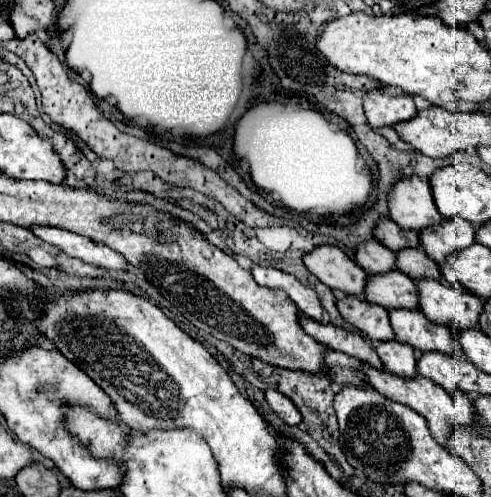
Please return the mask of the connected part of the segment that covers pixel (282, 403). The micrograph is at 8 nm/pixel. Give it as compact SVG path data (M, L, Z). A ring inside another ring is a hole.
M266 390L266 402L270 404L270 408L290 426L296 426L302 422L302 416L298 412L298 408L292 404L292 400L288 400L282 392L276 390Z

